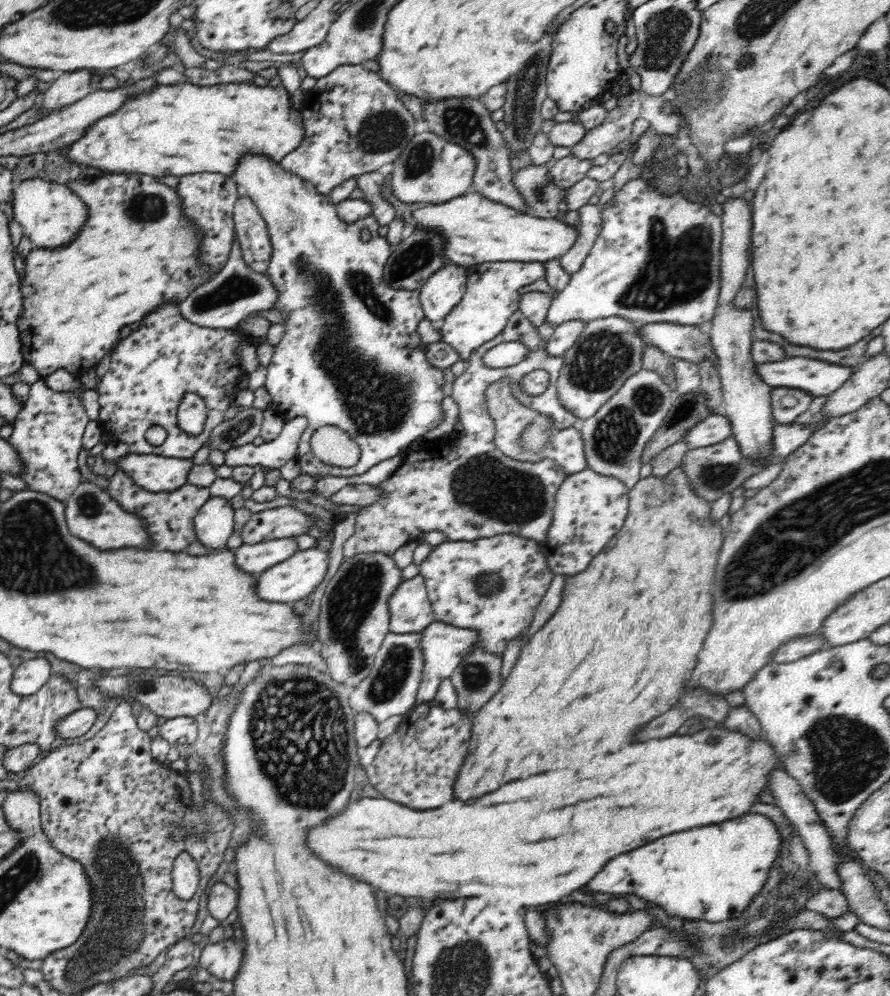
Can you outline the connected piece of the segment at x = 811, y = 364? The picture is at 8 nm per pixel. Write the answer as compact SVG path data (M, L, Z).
M788 358L776 362L756 363L754 373L772 389L796 388L810 395L826 396L844 385L852 376L852 367L828 364L811 358Z

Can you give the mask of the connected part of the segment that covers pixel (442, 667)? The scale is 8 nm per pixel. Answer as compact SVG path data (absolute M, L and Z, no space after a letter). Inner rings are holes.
M432 621L426 625L420 632L420 640L418 646L422 655L422 670L416 691L415 705L433 702L438 685L444 678L449 678L453 673L455 666L459 664L460 659L466 654L466 651L472 650L477 646L475 630L464 630L456 628L444 622Z

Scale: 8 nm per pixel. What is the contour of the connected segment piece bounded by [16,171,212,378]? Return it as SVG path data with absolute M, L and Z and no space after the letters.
M102 171L96 175L89 183L82 183L80 178L68 179L65 185L75 192L85 204L86 214L84 224L77 230L78 234L66 242L64 246L58 248L34 248L28 252L28 256L24 257L24 274L20 278L20 297L22 297L22 308L16 321L18 332L20 334L21 357L26 365L32 366L38 373L39 378L48 377L50 374L58 370L66 371L72 377L80 378L86 375L98 362L106 356L114 346L115 342L120 338L126 330L130 329L134 323L137 323L146 312L150 312L152 306L156 306L162 300L168 300L172 296L180 296L180 300L186 300L186 296L190 294L196 287L202 283L208 282L210 278L204 273L204 267L198 265L196 256L196 248L198 248L198 240L200 233L197 232L187 220L181 216L179 209L180 201L176 191L166 184L156 181L156 177L138 174L138 173L111 173Z

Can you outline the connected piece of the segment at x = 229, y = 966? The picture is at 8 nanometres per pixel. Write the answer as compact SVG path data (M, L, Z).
M230 940L209 943L201 951L198 968L206 968L212 975L232 980L240 966L243 944Z

